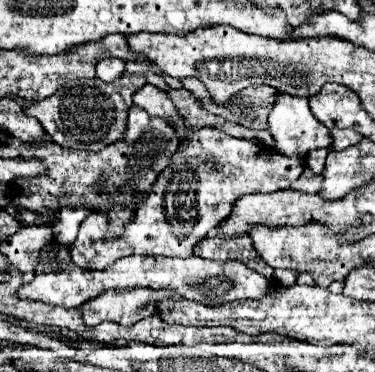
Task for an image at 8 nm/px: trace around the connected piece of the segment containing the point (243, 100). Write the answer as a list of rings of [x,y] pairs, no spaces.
[[[181,78],[181,84],[185,90],[189,90],[201,102],[201,106],[207,112],[221,116],[225,120],[243,124],[247,128],[267,128],[267,114],[277,96],[275,88],[261,84],[261,86],[243,88],[235,96],[233,102],[217,106],[209,100],[209,94],[203,94],[203,86],[197,78]]]

